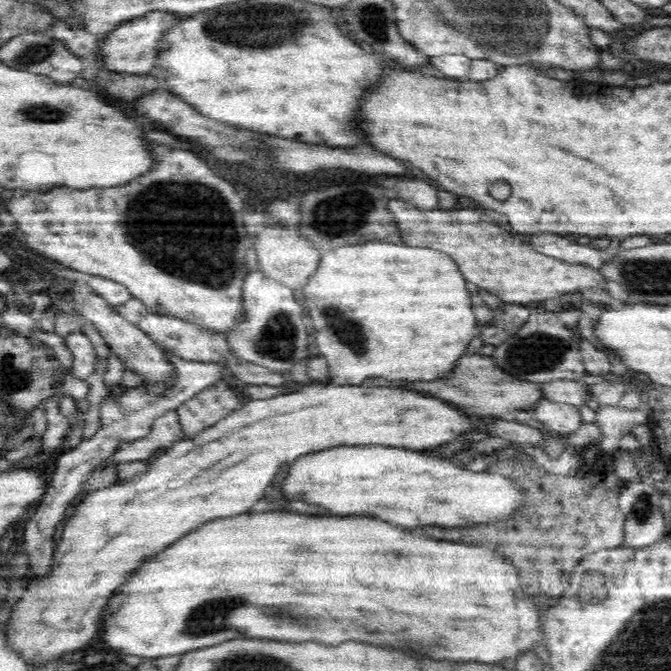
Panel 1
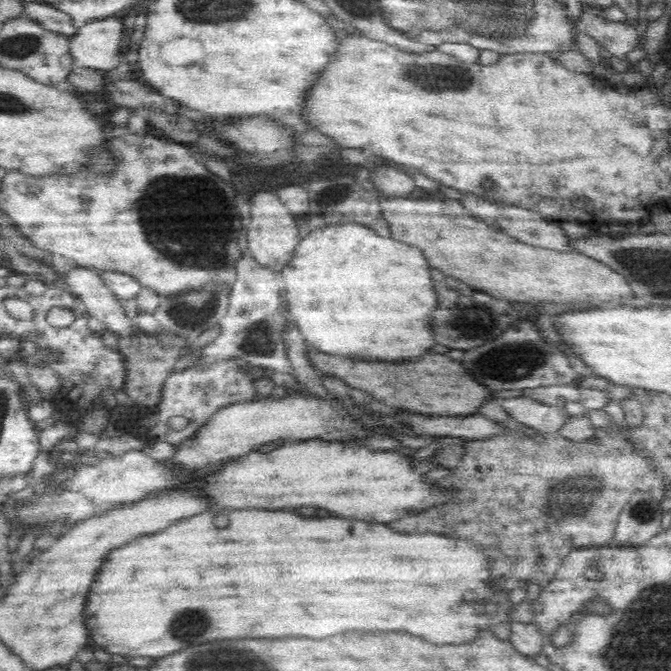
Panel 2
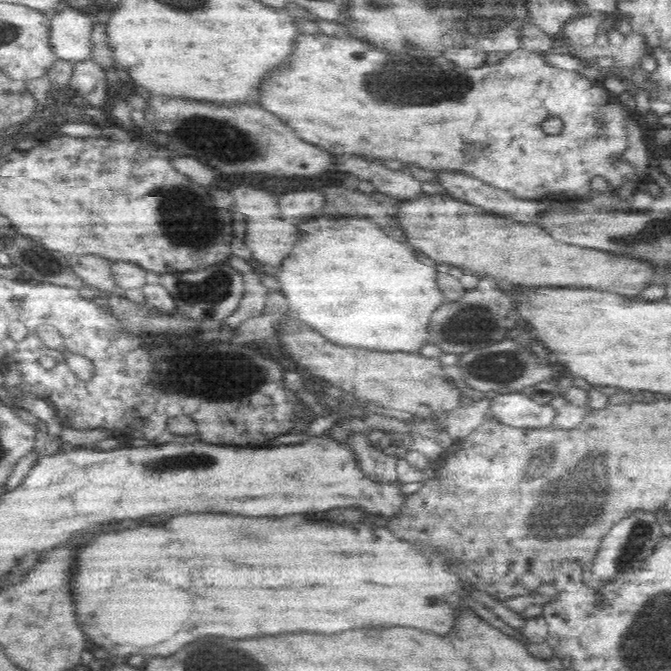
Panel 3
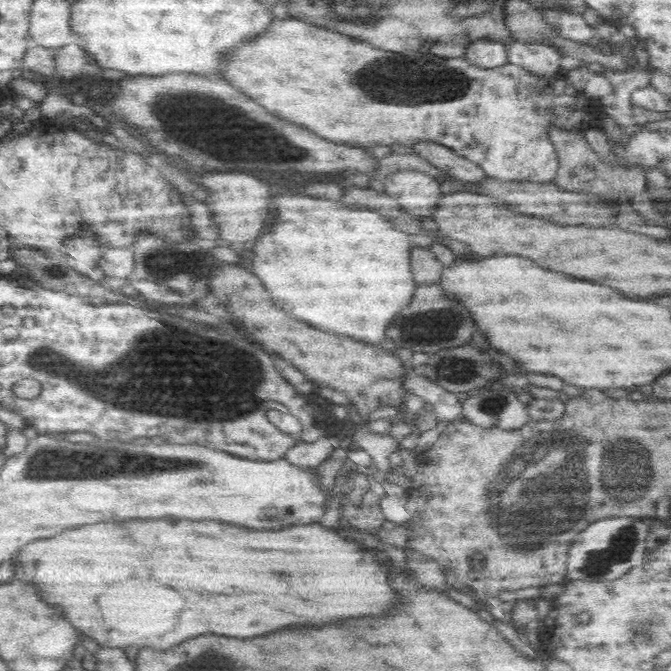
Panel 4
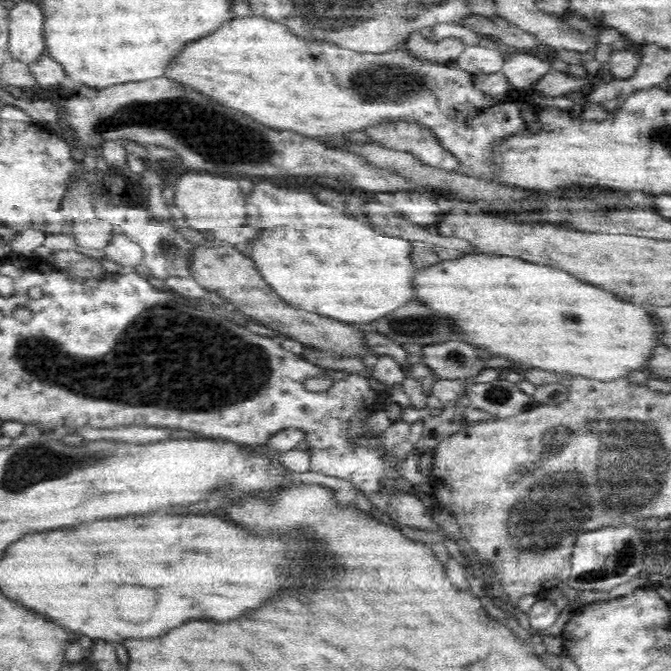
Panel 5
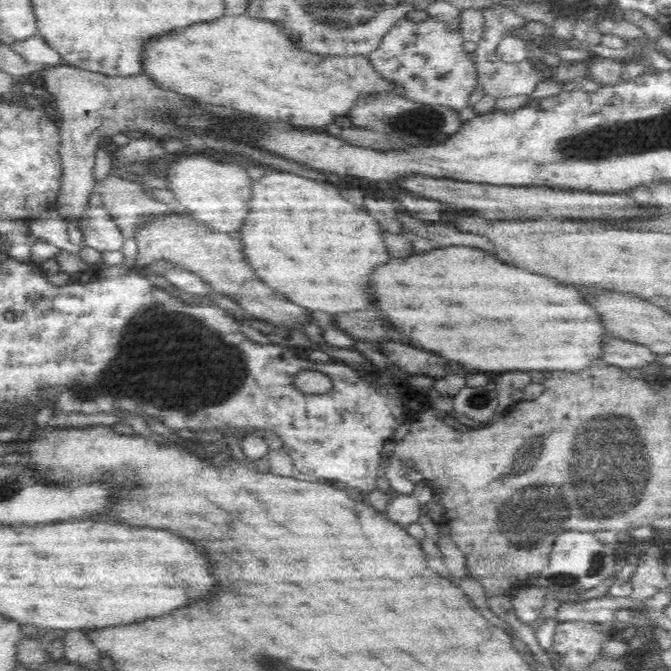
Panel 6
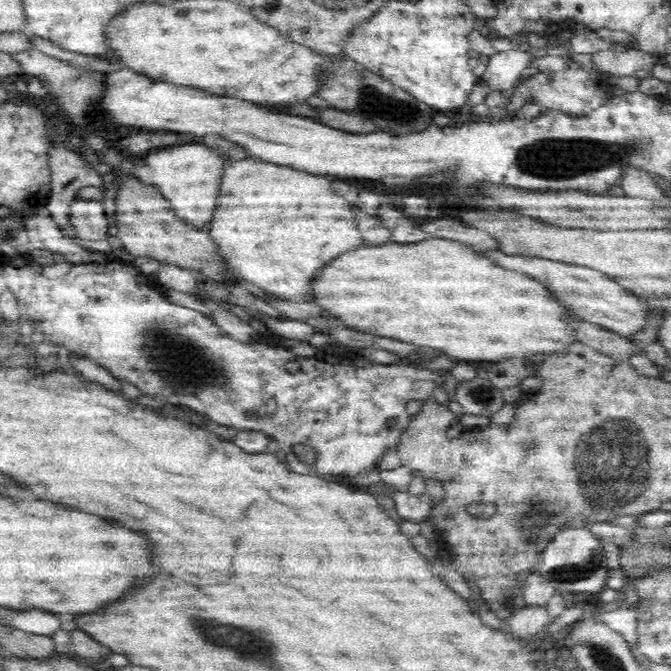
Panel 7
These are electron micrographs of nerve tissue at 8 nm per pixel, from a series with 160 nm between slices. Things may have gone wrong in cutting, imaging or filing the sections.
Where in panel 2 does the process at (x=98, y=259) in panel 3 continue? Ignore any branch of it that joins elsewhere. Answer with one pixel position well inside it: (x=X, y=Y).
(x=85, y=281)

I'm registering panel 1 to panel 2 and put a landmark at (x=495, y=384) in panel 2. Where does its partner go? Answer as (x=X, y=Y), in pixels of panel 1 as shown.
(x=498, y=376)

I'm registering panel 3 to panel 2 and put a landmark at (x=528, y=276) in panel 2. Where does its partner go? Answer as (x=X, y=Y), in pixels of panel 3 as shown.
(x=526, y=272)

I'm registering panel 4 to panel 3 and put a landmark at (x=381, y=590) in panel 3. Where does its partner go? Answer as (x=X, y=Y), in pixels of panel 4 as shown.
(x=377, y=600)

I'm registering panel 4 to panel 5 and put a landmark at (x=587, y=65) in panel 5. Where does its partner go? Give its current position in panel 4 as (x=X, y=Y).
(x=593, y=57)

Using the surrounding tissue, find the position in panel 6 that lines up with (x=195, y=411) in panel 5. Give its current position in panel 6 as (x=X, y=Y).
(x=184, y=419)

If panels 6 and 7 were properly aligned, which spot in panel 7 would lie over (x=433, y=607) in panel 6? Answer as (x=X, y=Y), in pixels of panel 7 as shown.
(x=440, y=614)

